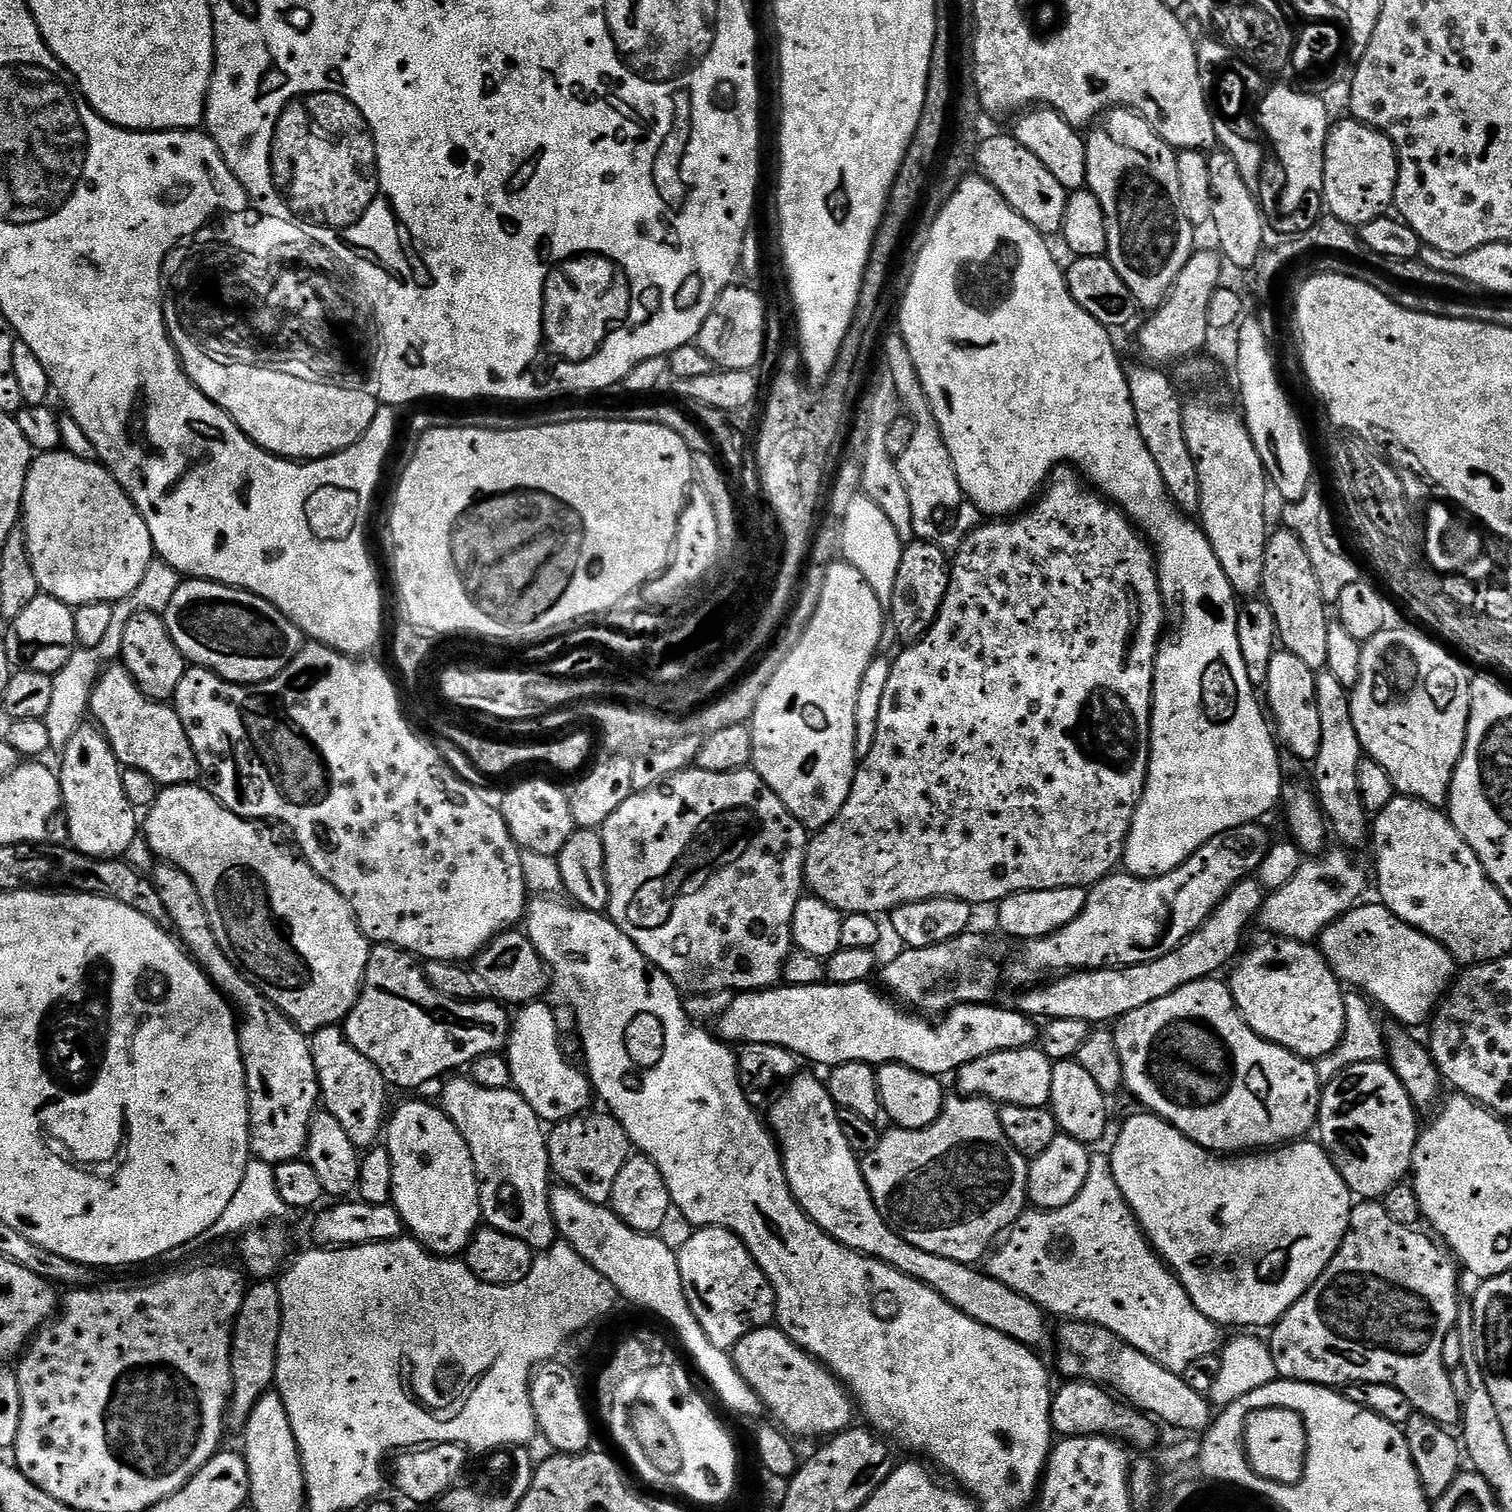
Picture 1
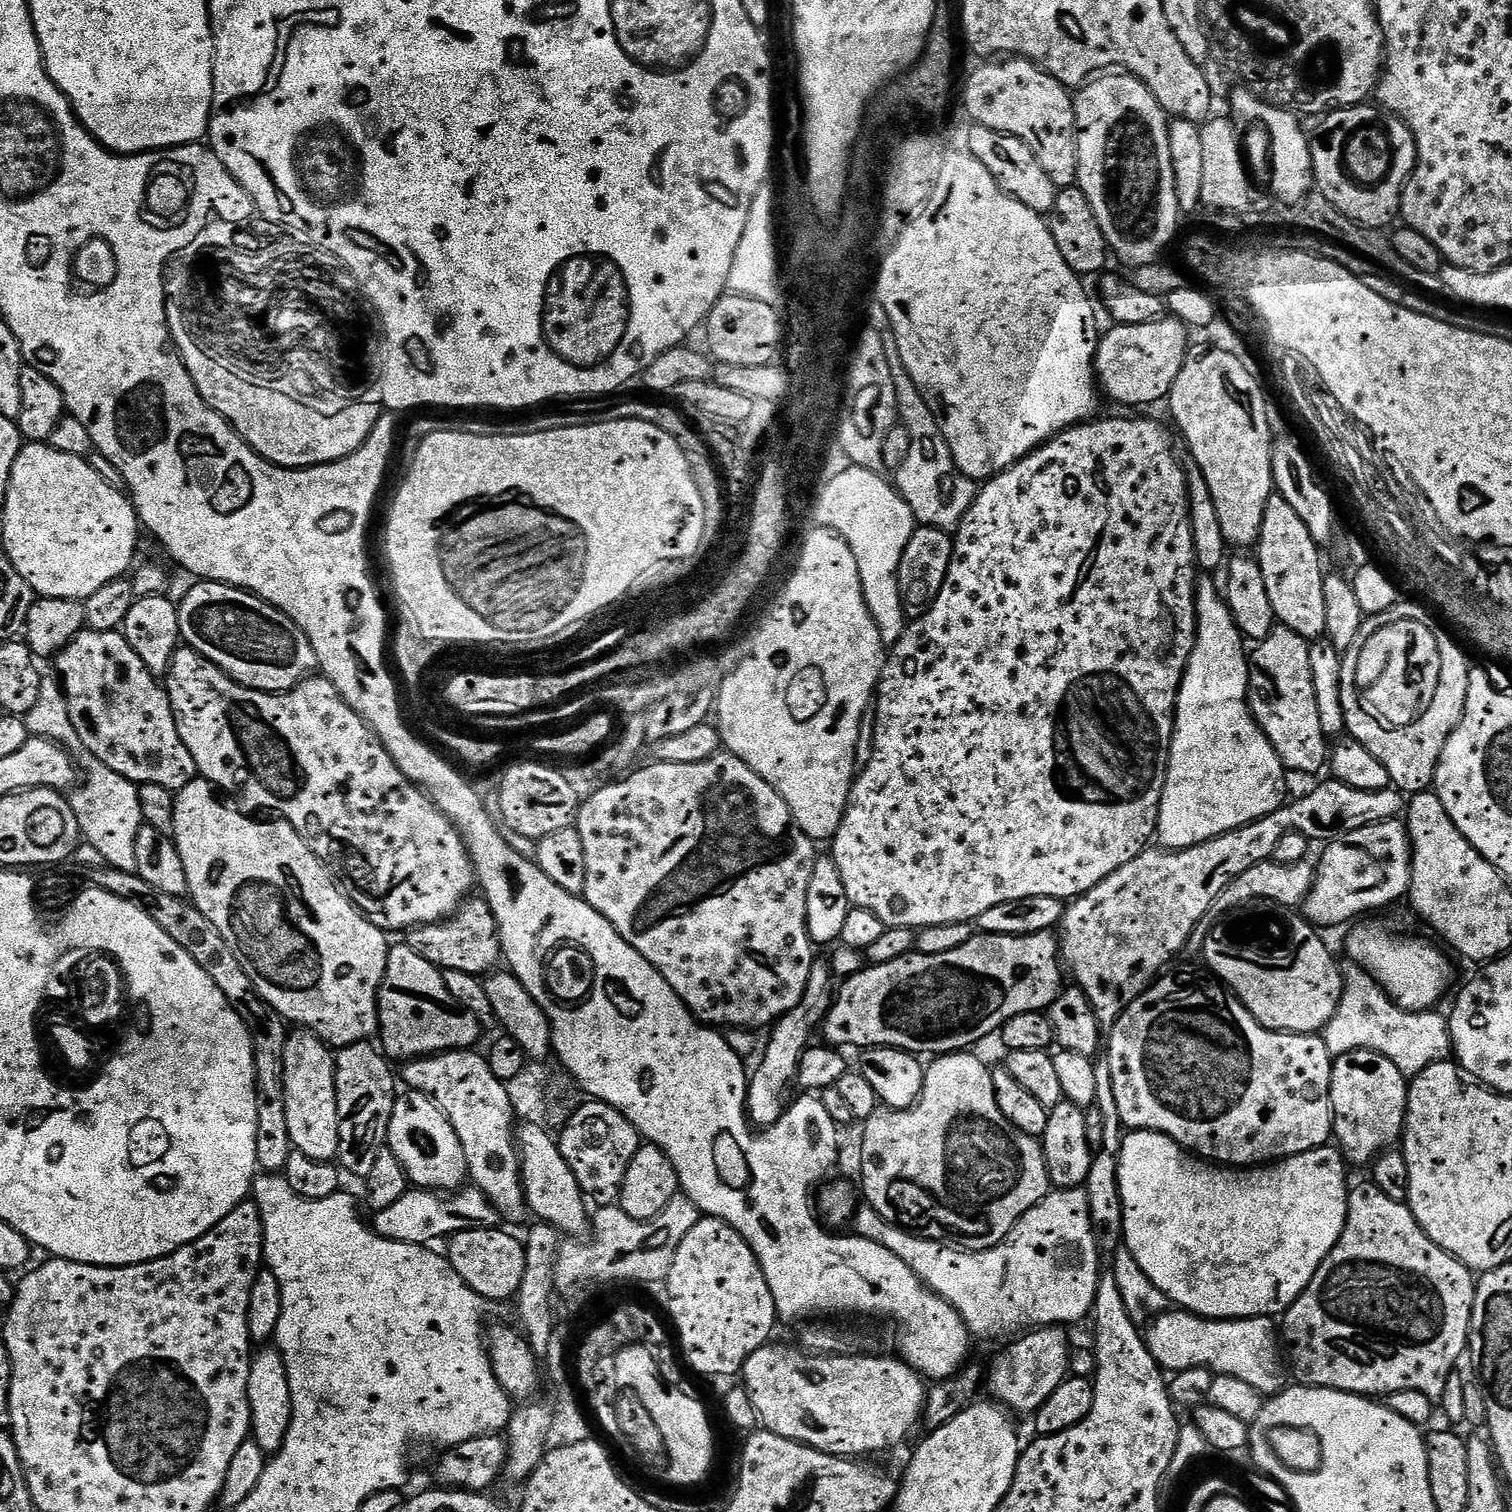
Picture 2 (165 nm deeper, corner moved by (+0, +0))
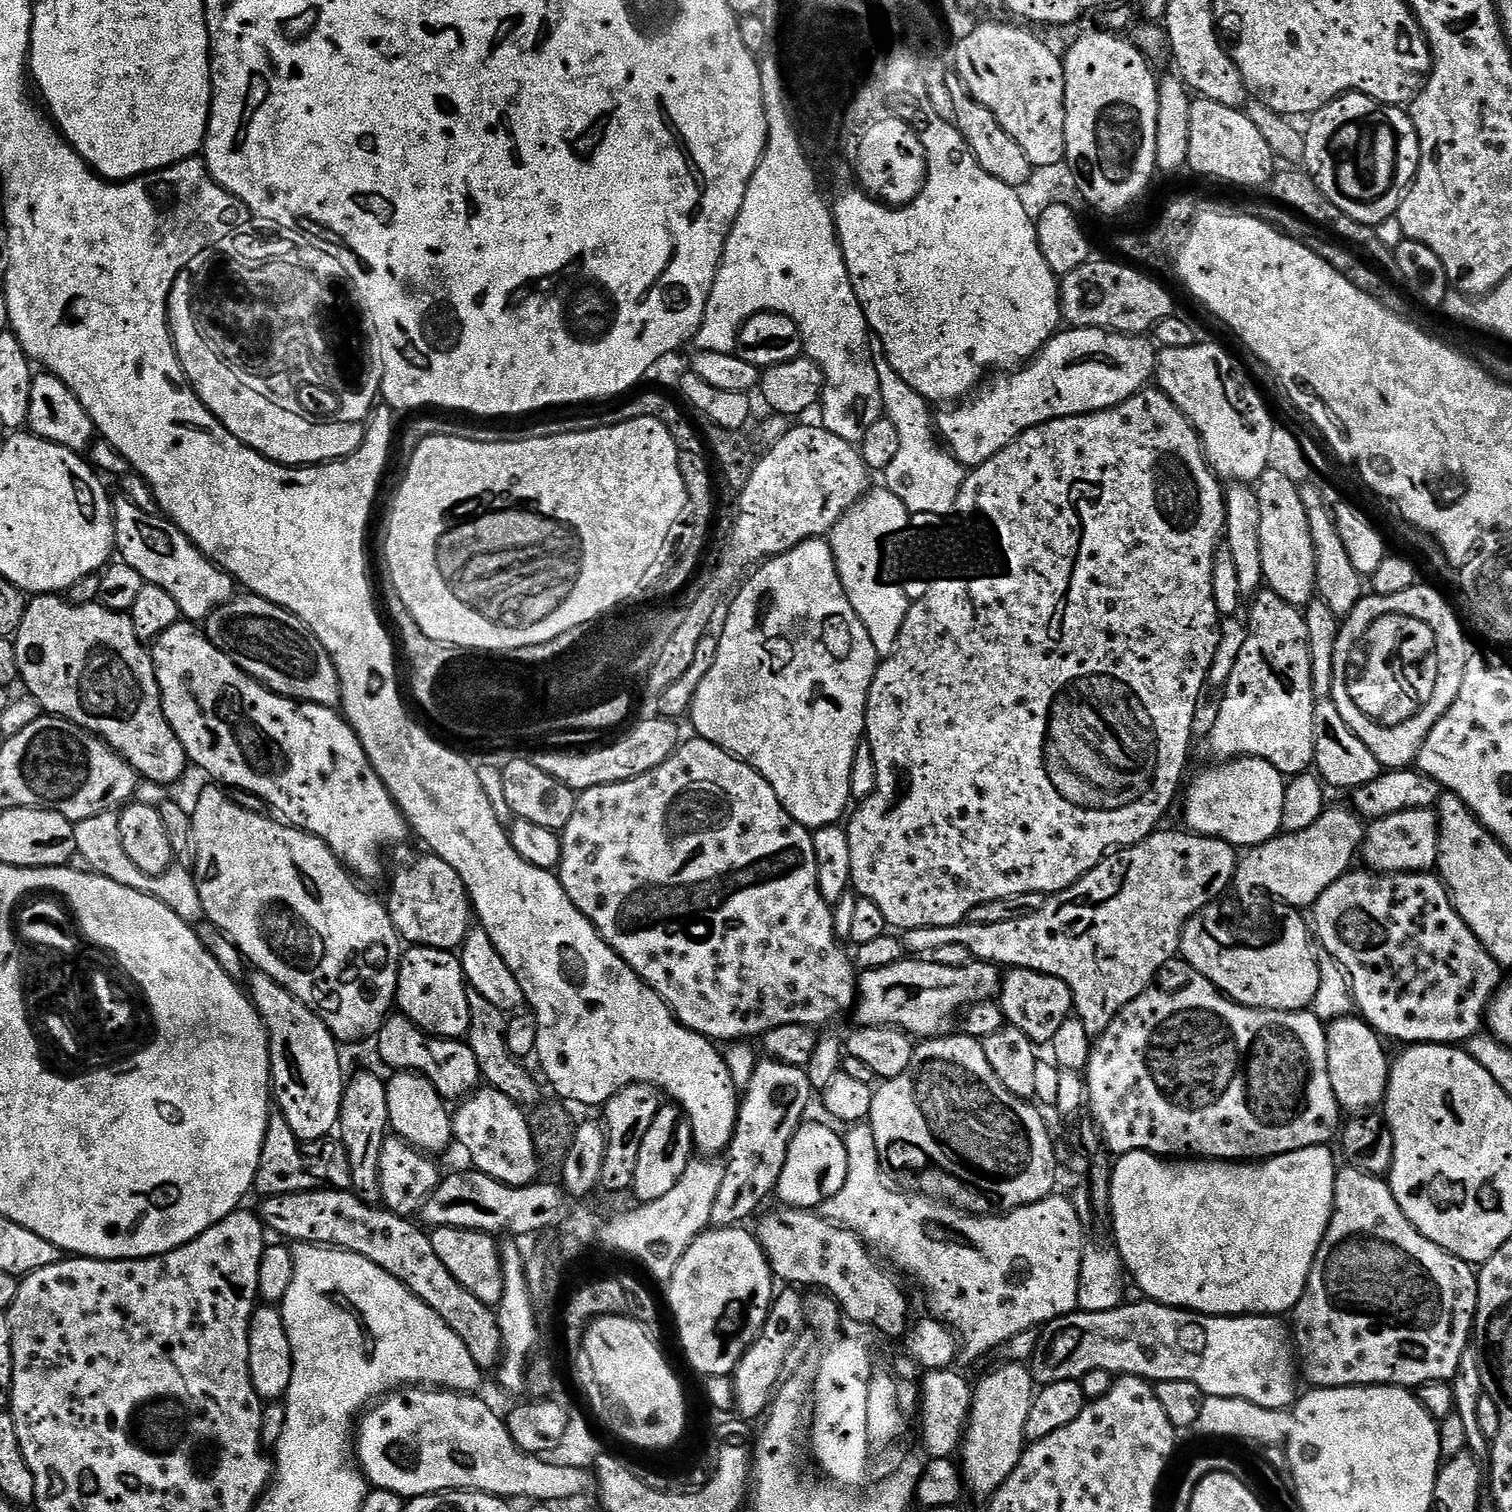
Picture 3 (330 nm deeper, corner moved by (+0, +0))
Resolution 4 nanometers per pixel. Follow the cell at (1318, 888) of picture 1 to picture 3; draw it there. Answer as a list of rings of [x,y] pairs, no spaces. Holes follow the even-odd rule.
[[[1433,809],[1406,810],[1375,821],[1367,831],[1362,860],[1377,874],[1426,872],[1437,867],[1440,858],[1441,824]]]

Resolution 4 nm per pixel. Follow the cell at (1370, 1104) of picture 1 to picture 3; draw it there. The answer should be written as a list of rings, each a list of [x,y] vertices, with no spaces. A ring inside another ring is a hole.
[[[1348,1015],[1338,1019],[1327,1029],[1328,1057],[1332,1085],[1341,1109],[1348,1114],[1364,1114],[1385,1103],[1388,1095],[1390,1056],[1384,1053],[1385,1041],[1367,1020]],[[1356,1019],[1356,1020],[1355,1020]],[[1384,1043],[1384,1044],[1383,1044]]]

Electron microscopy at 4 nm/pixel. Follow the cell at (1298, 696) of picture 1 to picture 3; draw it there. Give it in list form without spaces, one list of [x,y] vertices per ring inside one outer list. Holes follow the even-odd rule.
[[[1267,590],[1258,592],[1251,601],[1251,604],[1252,613],[1246,616],[1248,637],[1238,654],[1238,658],[1234,662],[1234,670],[1230,674],[1228,683],[1223,685],[1222,692],[1224,692],[1224,697],[1220,700],[1220,709],[1216,712],[1216,721],[1213,722],[1212,729],[1208,732],[1208,748],[1217,756],[1215,759],[1220,762],[1241,758],[1265,760],[1266,762],[1270,762],[1270,766],[1277,768],[1285,778],[1301,776],[1301,774],[1309,771],[1316,763],[1316,706],[1318,703],[1316,691],[1312,685],[1312,659],[1310,658],[1310,642],[1308,641],[1304,613],[1290,602],[1286,602],[1286,598],[1280,598],[1278,594]]]

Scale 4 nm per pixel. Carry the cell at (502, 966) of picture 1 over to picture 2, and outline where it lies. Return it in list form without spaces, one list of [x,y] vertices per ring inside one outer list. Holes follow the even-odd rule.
[[[483,898],[477,899],[478,901],[472,899],[465,899],[453,916],[449,916],[447,920],[441,923],[421,924],[413,927],[406,936],[406,943],[410,946],[410,950],[414,950],[414,954],[426,958],[426,962],[430,962],[435,968],[441,970],[465,972],[477,978],[491,973],[497,967],[496,959],[500,960],[502,956],[500,932],[496,929],[496,919],[490,910],[487,900]]]

